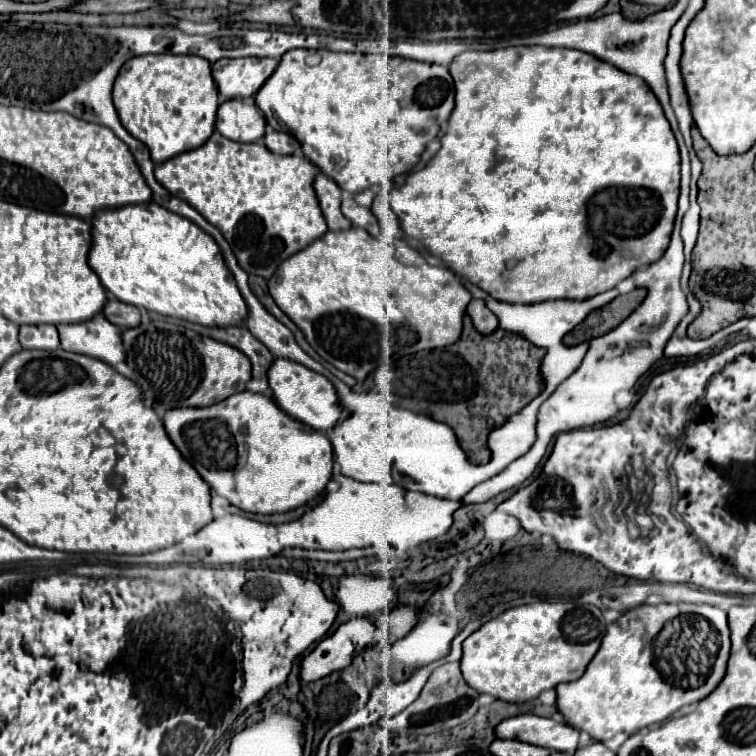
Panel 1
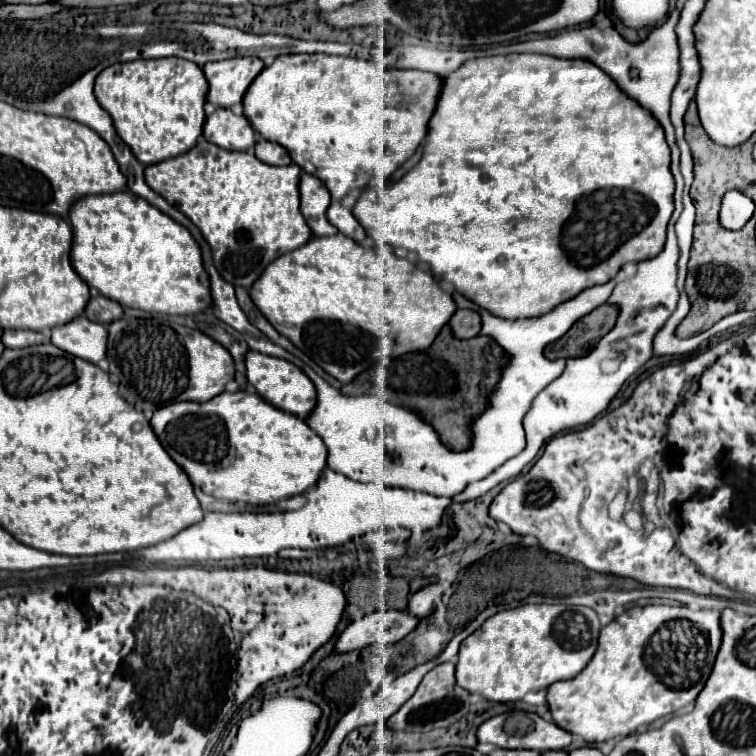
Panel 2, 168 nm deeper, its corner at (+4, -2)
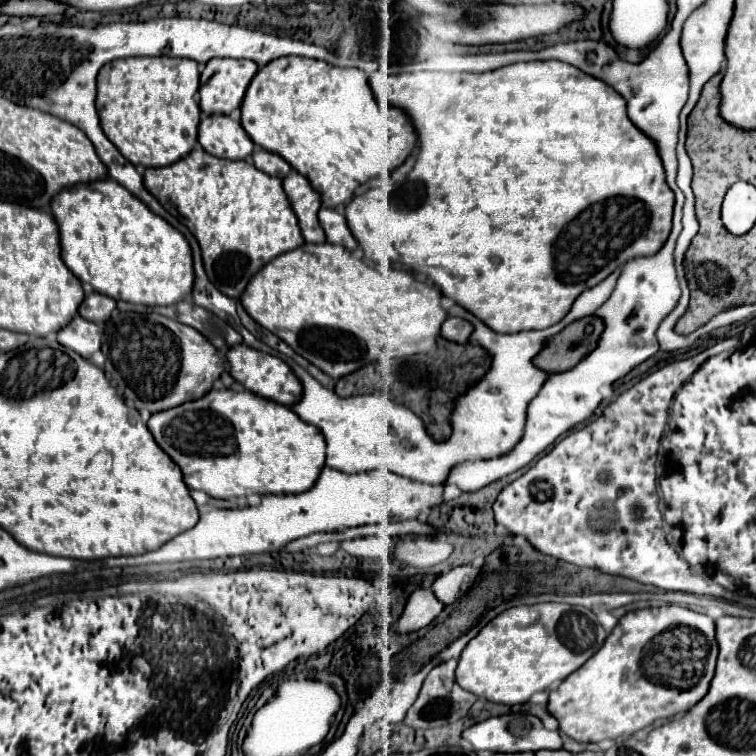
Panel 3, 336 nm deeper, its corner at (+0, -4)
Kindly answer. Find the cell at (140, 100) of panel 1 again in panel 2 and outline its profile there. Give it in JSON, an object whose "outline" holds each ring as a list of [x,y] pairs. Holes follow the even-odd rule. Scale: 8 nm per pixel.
{"outline":[[[179,57],[115,63],[101,71],[95,81],[99,105],[111,115],[119,137],[143,165],[187,153],[197,143],[205,123],[207,91],[203,69]]]}

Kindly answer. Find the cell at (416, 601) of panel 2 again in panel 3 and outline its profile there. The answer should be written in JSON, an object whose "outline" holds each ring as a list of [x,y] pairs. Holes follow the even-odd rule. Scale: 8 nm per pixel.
{"outline":[[[461,565],[461,567],[455,567],[443,575],[439,575],[433,583],[433,591],[435,595],[445,603],[445,605],[451,605],[453,601],[457,601],[459,597],[463,597],[471,585],[475,583],[475,579],[481,575],[481,567],[475,567],[475,565]]]}

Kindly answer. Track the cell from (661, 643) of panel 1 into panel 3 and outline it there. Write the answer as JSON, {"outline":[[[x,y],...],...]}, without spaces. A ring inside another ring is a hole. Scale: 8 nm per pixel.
{"outline":[[[663,605],[663,607],[653,607],[653,609],[639,609],[639,611],[631,611],[627,615],[623,615],[617,623],[617,627],[611,631],[611,635],[605,639],[603,647],[579,669],[575,671],[575,675],[569,675],[555,691],[549,693],[549,713],[559,721],[559,731],[573,737],[579,743],[597,743],[601,739],[615,739],[619,735],[631,735],[639,729],[649,727],[655,719],[667,719],[675,713],[683,713],[689,711],[697,701],[703,699],[703,695],[709,689],[709,683],[713,679],[713,671],[715,671],[715,661],[717,661],[717,641],[715,641],[715,621],[707,615],[695,613],[691,609],[679,607],[679,605]]]}

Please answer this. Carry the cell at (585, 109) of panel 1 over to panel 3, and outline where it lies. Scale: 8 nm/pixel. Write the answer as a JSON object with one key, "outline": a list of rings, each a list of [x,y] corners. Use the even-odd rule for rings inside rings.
{"outline":[[[527,61],[499,67],[489,73],[401,73],[385,75],[375,71],[369,77],[369,85],[383,105],[401,107],[415,125],[419,135],[419,153],[415,169],[401,183],[387,183],[369,189],[361,197],[353,197],[345,209],[347,225],[357,239],[367,261],[381,263],[389,259],[405,265],[413,273],[429,277],[445,297],[453,299],[489,329],[497,333],[519,333],[527,329],[545,329],[559,323],[571,309],[573,301],[585,291],[601,283],[621,263],[641,255],[653,255],[663,247],[671,231],[673,215],[673,191],[665,183],[665,169],[659,159],[659,151],[651,139],[647,139],[629,119],[627,105],[619,95],[603,81],[579,71],[561,61]]]}

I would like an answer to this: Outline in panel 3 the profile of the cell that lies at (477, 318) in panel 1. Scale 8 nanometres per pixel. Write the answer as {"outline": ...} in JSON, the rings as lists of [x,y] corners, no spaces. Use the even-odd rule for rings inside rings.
{"outline":[[[447,317],[445,323],[441,325],[441,337],[455,343],[467,343],[471,331],[473,331],[473,325],[459,317]]]}

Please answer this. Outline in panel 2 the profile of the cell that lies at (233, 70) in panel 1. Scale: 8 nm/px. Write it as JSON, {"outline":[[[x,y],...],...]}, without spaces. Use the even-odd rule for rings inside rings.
{"outline":[[[257,57],[227,59],[217,63],[207,63],[203,67],[205,79],[209,83],[207,99],[217,107],[233,107],[241,103],[247,87],[263,71],[265,63]]]}

